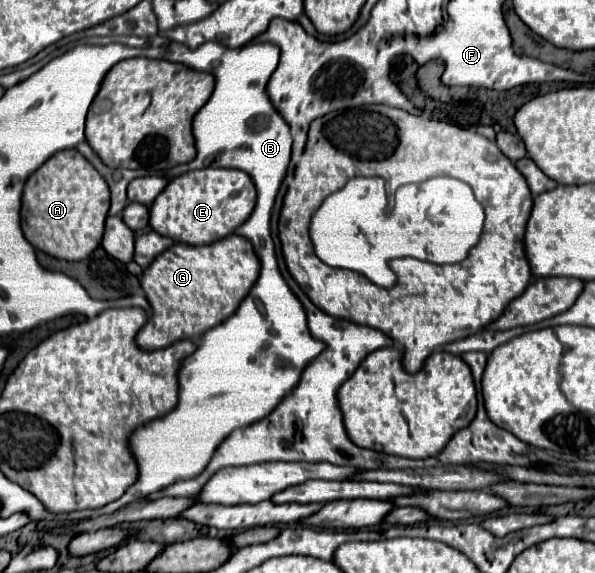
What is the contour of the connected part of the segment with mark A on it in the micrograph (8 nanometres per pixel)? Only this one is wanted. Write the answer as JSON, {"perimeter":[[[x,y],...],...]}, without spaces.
{"perimeter":[[[69,148],[29,176],[23,190],[21,228],[35,248],[61,260],[83,260],[101,244],[109,208],[109,184],[77,148]]]}

